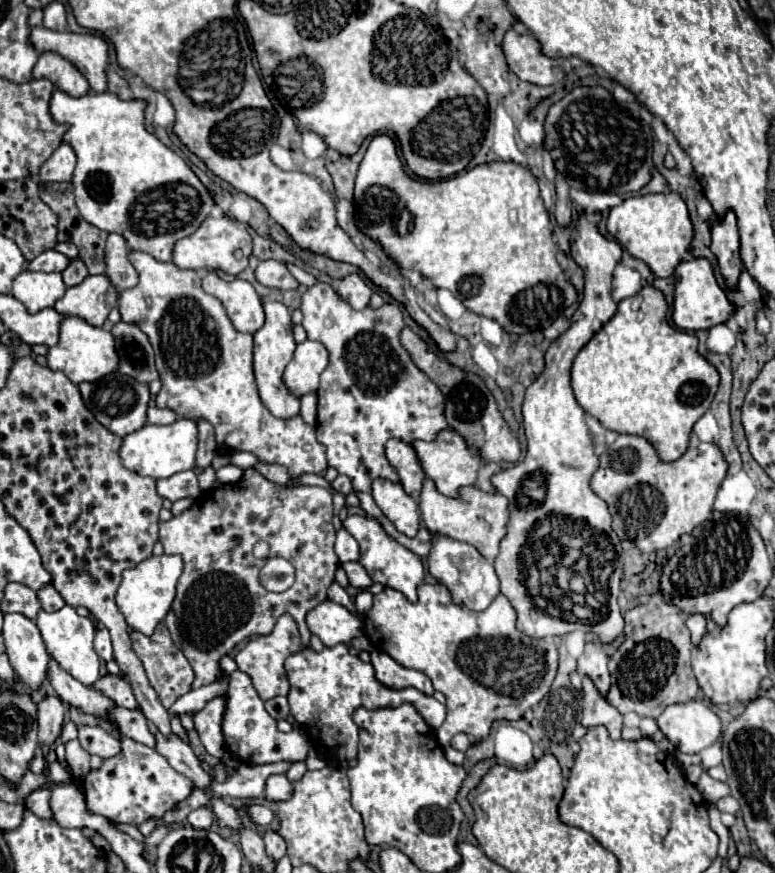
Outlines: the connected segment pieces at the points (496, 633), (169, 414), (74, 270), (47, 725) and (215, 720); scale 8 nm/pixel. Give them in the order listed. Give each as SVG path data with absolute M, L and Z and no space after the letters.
M422 584L422 586L418 586L418 602L414 602L414 604L408 602L402 594L398 594L398 590L384 588L380 594L374 596L374 604L372 604L370 612L364 614L364 632L366 632L368 640L372 642L372 646L374 646L376 650L382 650L382 652L390 654L398 664L402 664L402 666L406 666L406 668L410 668L410 670L418 670L418 672L426 674L426 676L432 680L434 690L438 690L438 692L442 692L442 694L446 696L446 710L448 710L448 712L446 712L446 720L444 720L444 724L440 726L440 730L436 732L438 742L440 742L442 746L448 746L450 738L452 738L454 734L458 734L458 732L472 734L472 736L476 736L478 740L482 740L482 738L488 736L490 724L492 724L494 720L520 720L522 714L524 714L528 708L536 706L536 704L548 694L550 684L552 684L552 680L554 680L554 676L556 676L556 666L558 666L558 650L556 650L556 644L554 644L552 640L548 640L548 638L546 638L546 640L536 640L536 638L526 638L522 632L518 632L518 630L516 630L516 612L514 612L512 604L508 602L508 598L502 596L502 594L488 606L488 610L474 614L474 612L466 610L464 606L456 606L456 604L452 602L452 598L450 598L450 592L448 592L442 584Z
M148 408L148 424L172 424L178 416L172 410L162 410L162 408Z
M78 258L78 260L72 260L70 266L62 272L62 280L64 280L64 284L66 284L68 288L80 284L84 278L88 278L88 270L86 270L86 266L82 264L80 258Z
M48 696L38 706L38 746L52 746L56 738L62 732L62 720L64 720L66 706L60 698Z
M224 698L210 700L200 712L194 714L194 728L196 728L204 748L216 758L222 758L226 754L222 728L220 728L222 714L224 714Z

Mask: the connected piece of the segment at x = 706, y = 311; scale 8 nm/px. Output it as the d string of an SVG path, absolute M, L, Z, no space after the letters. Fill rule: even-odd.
M694 258L690 262L680 262L674 270L674 312L672 320L682 330L708 330L710 326L722 324L734 312L734 306L726 298L726 292L716 284L714 270L706 258Z

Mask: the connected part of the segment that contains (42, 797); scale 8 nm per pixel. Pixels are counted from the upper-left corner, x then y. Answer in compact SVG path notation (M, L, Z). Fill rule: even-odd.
M48 788L34 790L34 792L26 798L24 806L26 806L28 810L32 810L32 812L34 812L36 816L40 816L40 818L52 818L52 814L50 814L50 790L48 790Z

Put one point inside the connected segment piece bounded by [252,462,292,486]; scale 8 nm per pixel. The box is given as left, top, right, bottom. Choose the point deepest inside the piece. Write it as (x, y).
(279, 474)

